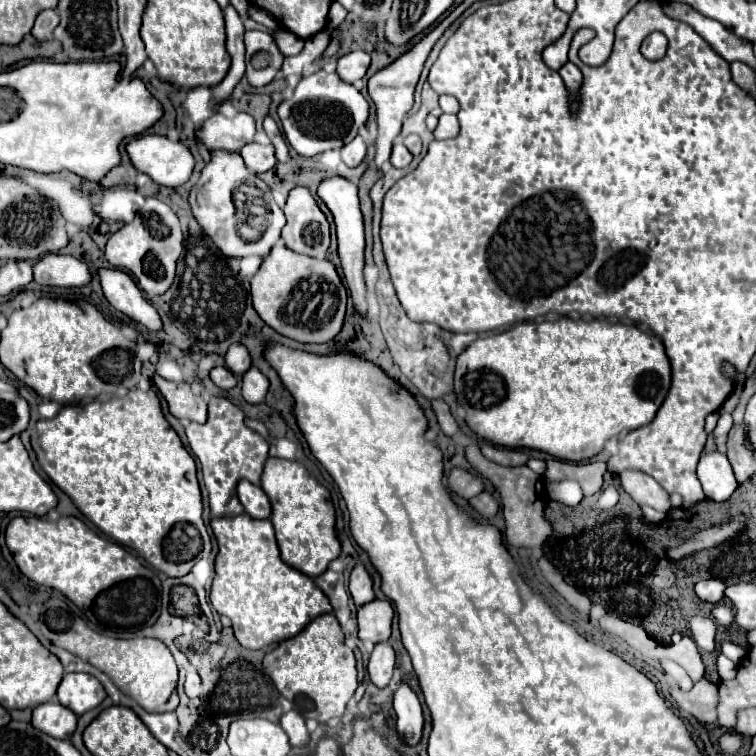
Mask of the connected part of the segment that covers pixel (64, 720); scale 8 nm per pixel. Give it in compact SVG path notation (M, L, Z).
M45 702L33 710L31 724L53 738L69 738L75 732L77 716L57 702Z

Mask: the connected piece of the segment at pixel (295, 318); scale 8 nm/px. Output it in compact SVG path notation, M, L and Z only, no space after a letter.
M277 242L263 260L259 272L251 278L253 306L261 320L279 334L297 342L329 342L341 328L347 310L345 286L329 260L295 254L283 242Z

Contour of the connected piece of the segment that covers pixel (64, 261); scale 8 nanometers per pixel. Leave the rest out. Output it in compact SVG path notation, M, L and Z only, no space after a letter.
M47 254L35 264L33 272L35 272L35 282L43 286L77 288L91 282L89 266L73 256L63 256L63 254Z

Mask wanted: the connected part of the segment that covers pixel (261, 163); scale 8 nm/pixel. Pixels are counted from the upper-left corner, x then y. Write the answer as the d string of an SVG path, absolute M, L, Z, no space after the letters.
M247 144L241 148L239 152L245 160L245 166L255 172L255 174L261 174L261 172L267 172L271 170L275 164L277 164L277 158L275 158L275 148L271 144L263 146L263 144Z

